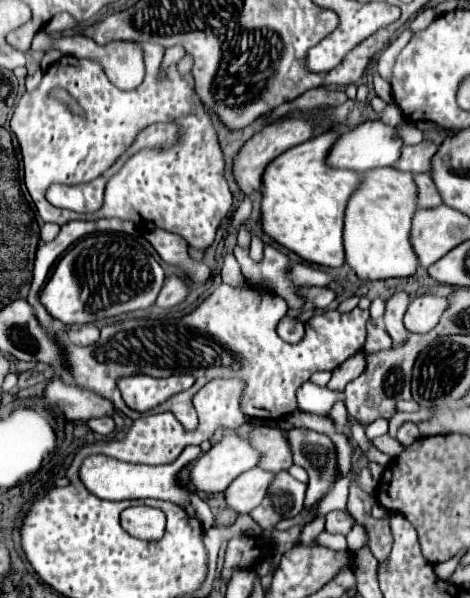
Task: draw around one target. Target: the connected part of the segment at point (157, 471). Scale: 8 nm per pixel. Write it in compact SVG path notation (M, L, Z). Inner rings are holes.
M188 445L180 457L174 463L168 465L142 465L142 463L126 463L111 457L95 454L88 456L82 467L80 467L80 475L82 475L82 483L86 483L88 491L92 491L94 495L98 495L100 499L108 499L108 501L124 501L124 499L144 499L144 497L152 497L152 499L168 499L172 503L176 503L178 507L184 507L184 511L198 519L202 523L204 529L210 529L216 525L216 517L212 515L210 507L206 501L202 501L198 495L190 493L188 489L182 489L178 485L178 471L182 471L188 463L192 463L194 459L198 459L200 455L200 447L198 445Z

